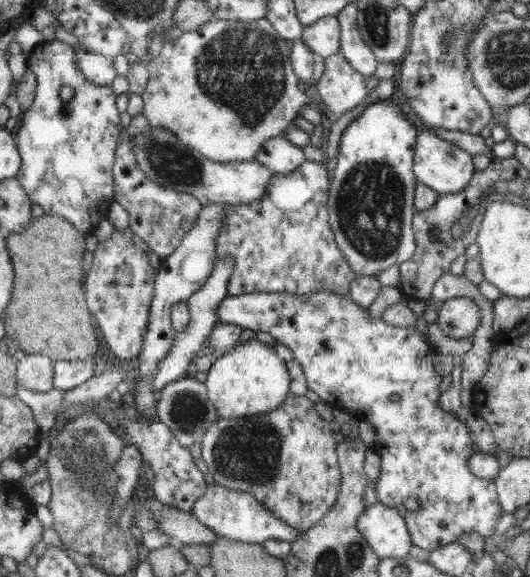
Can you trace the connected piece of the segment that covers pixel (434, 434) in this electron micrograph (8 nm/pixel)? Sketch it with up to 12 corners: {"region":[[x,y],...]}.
{"region":[[338,292],[225,297],[375,427],[377,501],[435,550],[505,515],[437,350]]}

